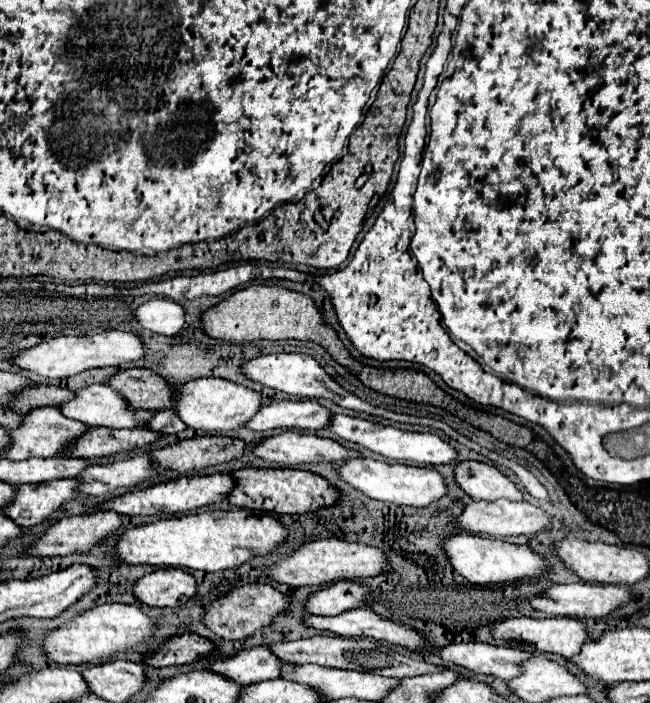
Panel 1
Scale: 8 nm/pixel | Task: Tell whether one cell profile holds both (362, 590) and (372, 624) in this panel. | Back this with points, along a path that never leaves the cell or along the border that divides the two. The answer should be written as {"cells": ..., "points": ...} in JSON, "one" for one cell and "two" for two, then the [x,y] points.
{"cells":"two","points":[[307,614],[315,616],[334,616],[339,615],[341,612],[348,611],[349,608],[364,607]]}

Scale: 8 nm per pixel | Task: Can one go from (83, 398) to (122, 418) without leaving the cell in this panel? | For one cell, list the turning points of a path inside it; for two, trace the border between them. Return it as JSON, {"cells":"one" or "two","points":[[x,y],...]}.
{"cells":"one","points":[[100,411]]}

